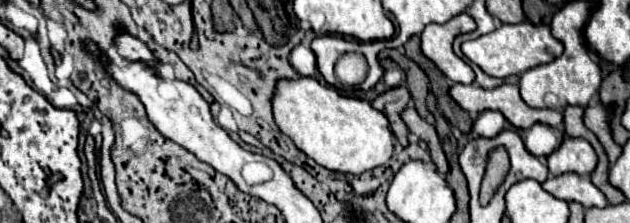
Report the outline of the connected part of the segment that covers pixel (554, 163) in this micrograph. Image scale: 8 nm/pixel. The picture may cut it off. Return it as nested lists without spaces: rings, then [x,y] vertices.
[[[565,138],[561,146],[547,156],[547,168],[553,176],[565,172],[591,174],[597,164],[597,154],[583,138]]]

